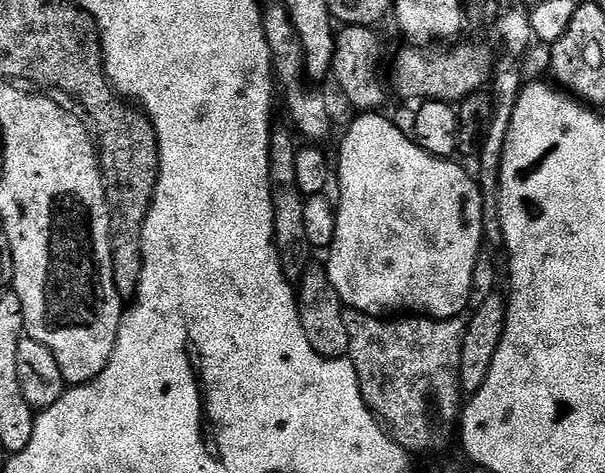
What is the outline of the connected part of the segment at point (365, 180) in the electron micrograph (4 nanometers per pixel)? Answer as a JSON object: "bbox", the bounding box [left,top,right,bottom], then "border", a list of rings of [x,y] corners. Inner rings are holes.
{"bbox":[327,113,485,319],"border":[[[361,113],[356,117],[357,120],[350,125],[349,128],[345,131],[345,140],[341,143],[341,164],[336,164],[335,175],[341,178],[341,200],[338,198],[336,200],[335,206],[339,212],[339,222],[335,225],[335,241],[332,243],[329,248],[327,248],[327,255],[329,255],[329,263],[327,262],[327,270],[329,272],[329,280],[331,285],[335,285],[335,293],[339,293],[342,303],[345,304],[346,308],[352,309],[354,311],[361,311],[365,315],[375,315],[378,317],[397,317],[402,313],[408,313],[413,317],[424,317],[426,319],[455,319],[458,318],[464,312],[468,305],[468,294],[471,292],[471,281],[472,274],[475,272],[475,265],[477,260],[482,257],[483,250],[481,250],[481,243],[483,244],[483,236],[485,230],[483,229],[483,201],[481,200],[481,189],[476,178],[473,179],[460,167],[459,164],[453,163],[452,158],[440,159],[438,155],[432,155],[427,153],[425,150],[419,146],[408,134],[405,135],[392,123],[389,119],[384,119],[384,114],[381,113]]]}

